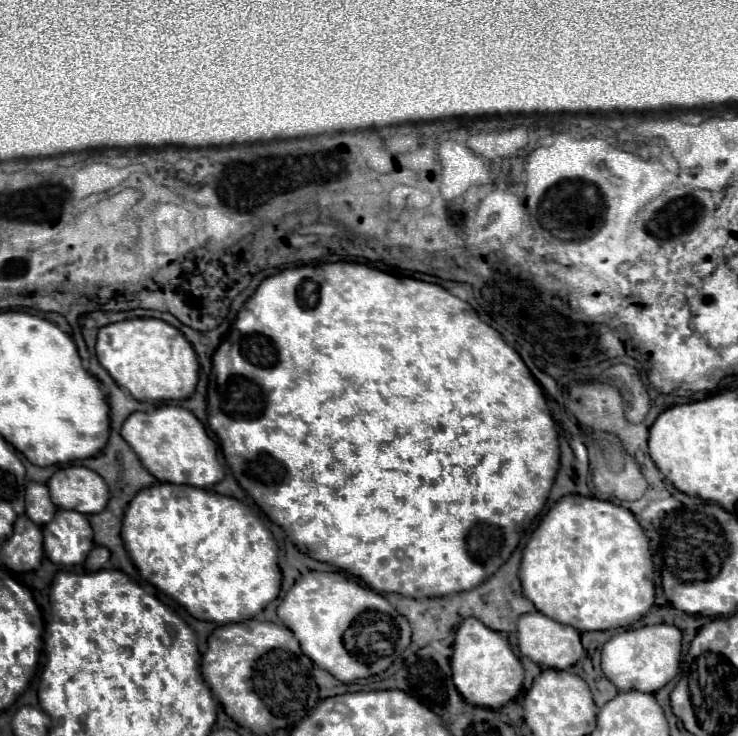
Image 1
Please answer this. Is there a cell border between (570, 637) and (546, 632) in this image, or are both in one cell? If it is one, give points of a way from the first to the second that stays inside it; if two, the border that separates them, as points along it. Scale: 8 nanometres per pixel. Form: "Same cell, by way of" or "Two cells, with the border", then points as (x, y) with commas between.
Same cell, by way of (557, 630)

